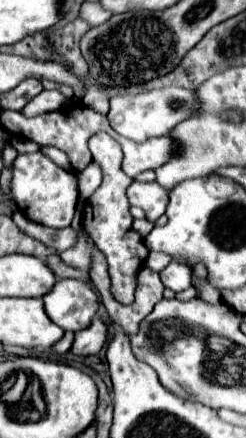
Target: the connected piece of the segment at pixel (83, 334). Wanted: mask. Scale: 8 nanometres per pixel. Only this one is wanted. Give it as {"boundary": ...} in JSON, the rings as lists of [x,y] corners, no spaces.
{"boundary":[[[94,317],[92,325],[88,329],[82,329],[74,335],[74,343],[72,343],[72,353],[74,355],[96,355],[104,343],[106,343],[106,337],[108,337],[108,327],[104,325],[102,319]]]}

